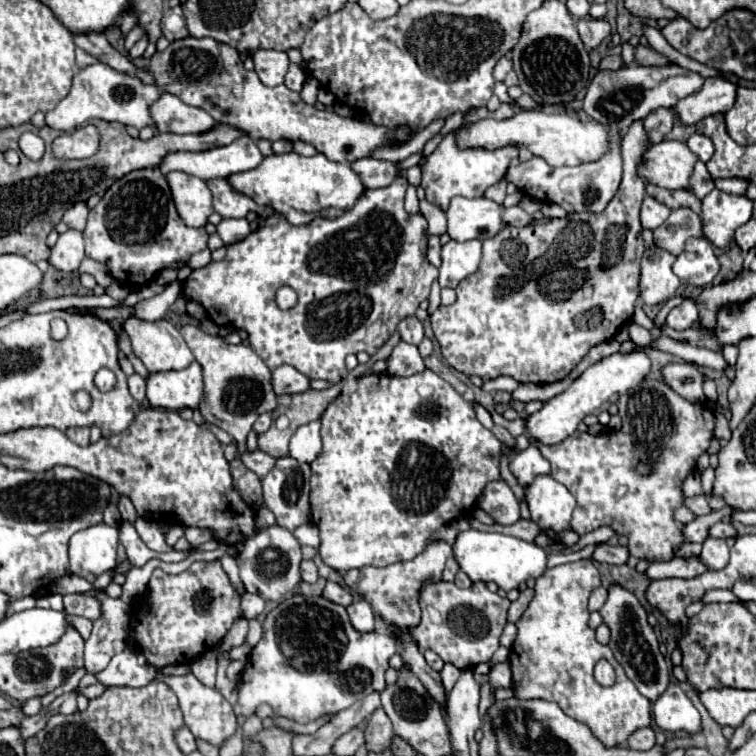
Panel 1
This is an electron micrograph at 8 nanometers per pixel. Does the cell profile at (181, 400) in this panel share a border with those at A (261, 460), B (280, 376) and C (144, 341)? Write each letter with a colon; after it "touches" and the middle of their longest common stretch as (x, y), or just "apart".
A: touches (203, 381)
B: apart
C: touches (173, 370)

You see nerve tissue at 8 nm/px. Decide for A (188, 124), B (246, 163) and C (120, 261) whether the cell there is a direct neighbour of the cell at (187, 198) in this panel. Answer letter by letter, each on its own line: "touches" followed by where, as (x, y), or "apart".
A: apart
B: touches (188, 174)
C: touches (176, 209)

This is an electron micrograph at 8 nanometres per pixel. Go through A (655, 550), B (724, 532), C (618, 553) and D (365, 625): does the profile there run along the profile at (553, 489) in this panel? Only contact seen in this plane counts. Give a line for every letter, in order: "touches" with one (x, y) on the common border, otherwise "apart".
A: touches (570, 492)
B: apart
C: apart
D: apart

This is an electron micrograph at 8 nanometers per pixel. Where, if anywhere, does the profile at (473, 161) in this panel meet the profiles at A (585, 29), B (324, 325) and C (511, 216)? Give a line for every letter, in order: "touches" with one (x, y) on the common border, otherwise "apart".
A: apart
B: touches (427, 222)
C: apart

